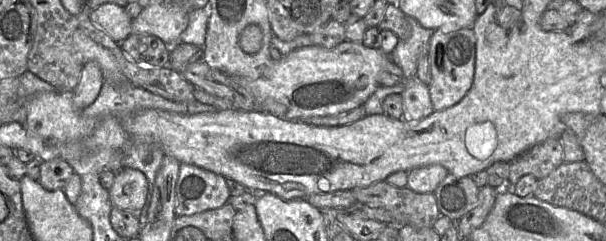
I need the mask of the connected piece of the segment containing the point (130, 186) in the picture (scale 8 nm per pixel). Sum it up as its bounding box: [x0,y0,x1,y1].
[109,168,148,213]

